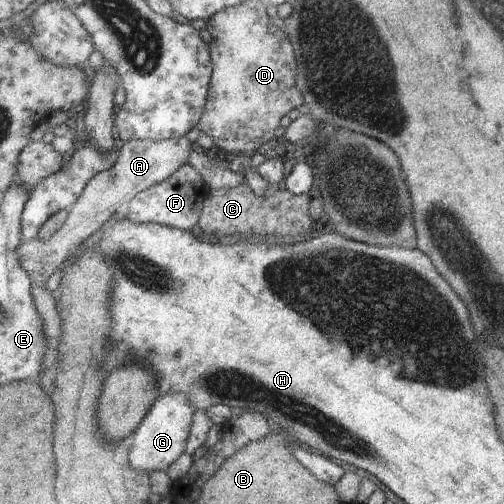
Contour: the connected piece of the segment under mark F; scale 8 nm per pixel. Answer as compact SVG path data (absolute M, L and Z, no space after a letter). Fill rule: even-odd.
M188 163L165 182L159 182L135 196L126 207L126 212L135 224L156 223L180 230L198 231L203 204L208 198L209 190L203 176Z

